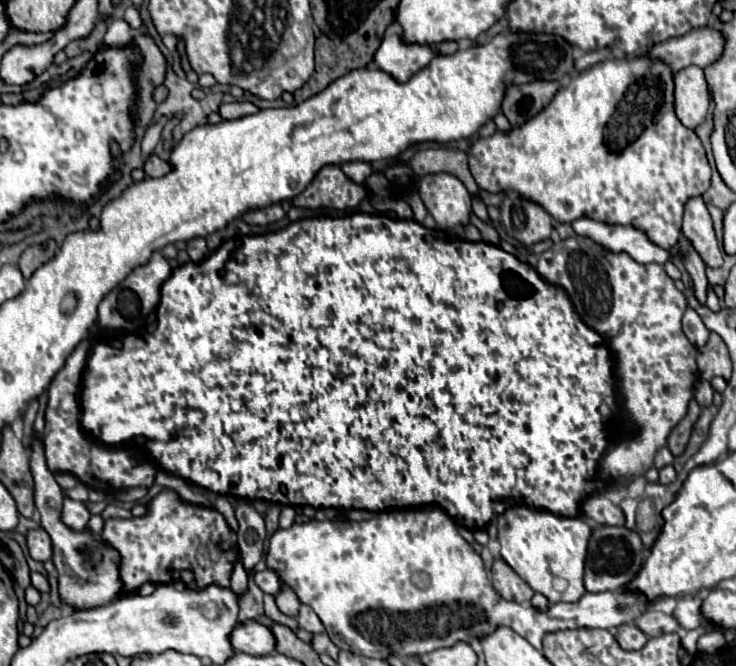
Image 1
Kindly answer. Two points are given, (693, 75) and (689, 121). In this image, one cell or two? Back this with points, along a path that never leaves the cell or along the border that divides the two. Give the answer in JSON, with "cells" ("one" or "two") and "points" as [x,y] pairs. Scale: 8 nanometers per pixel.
{"cells":"one","points":[[695,84],[686,118]]}

